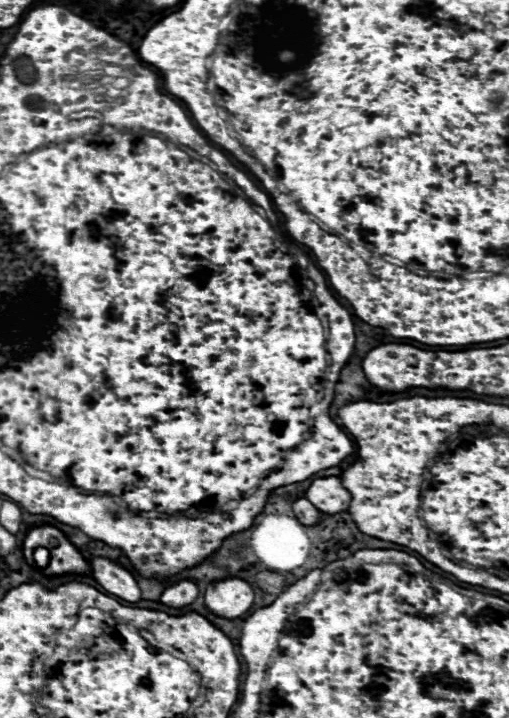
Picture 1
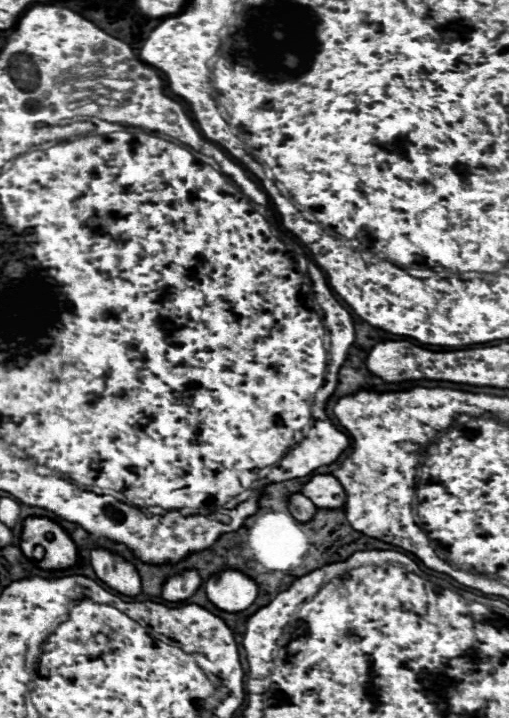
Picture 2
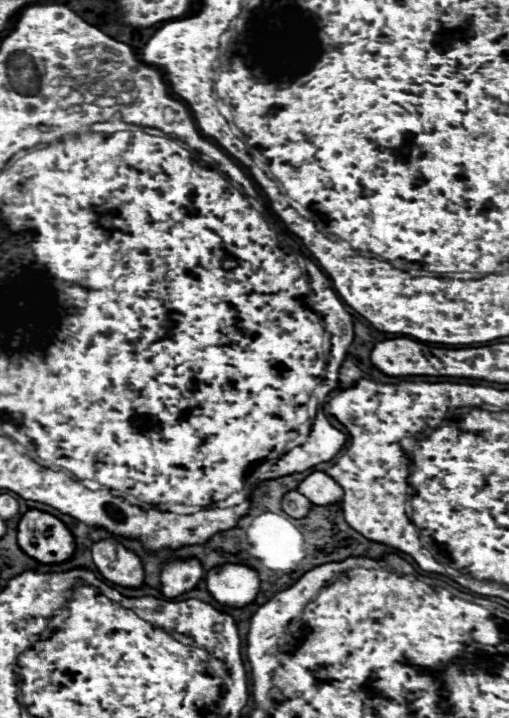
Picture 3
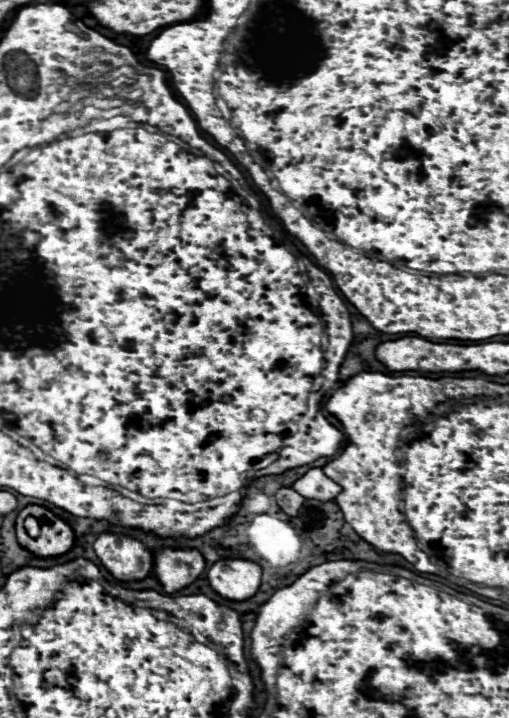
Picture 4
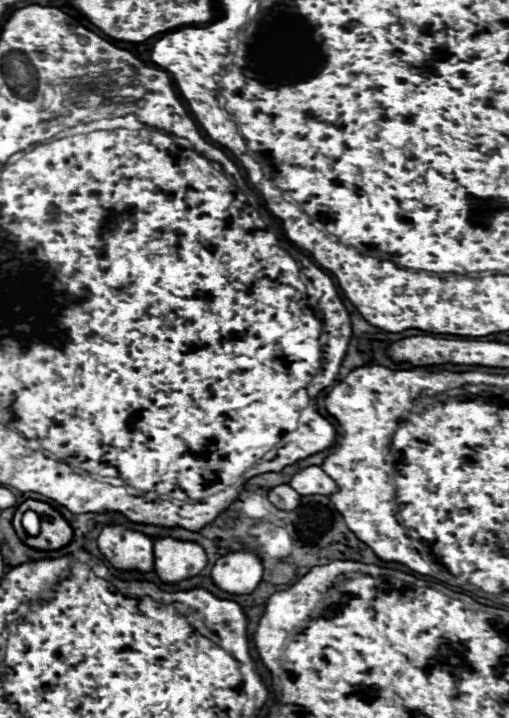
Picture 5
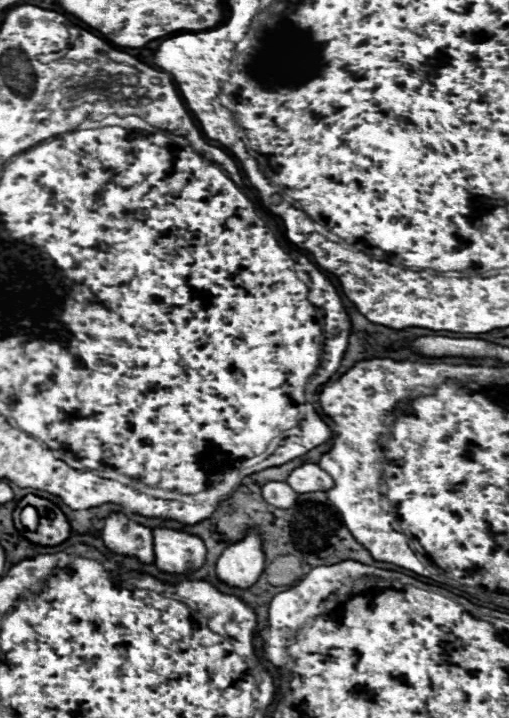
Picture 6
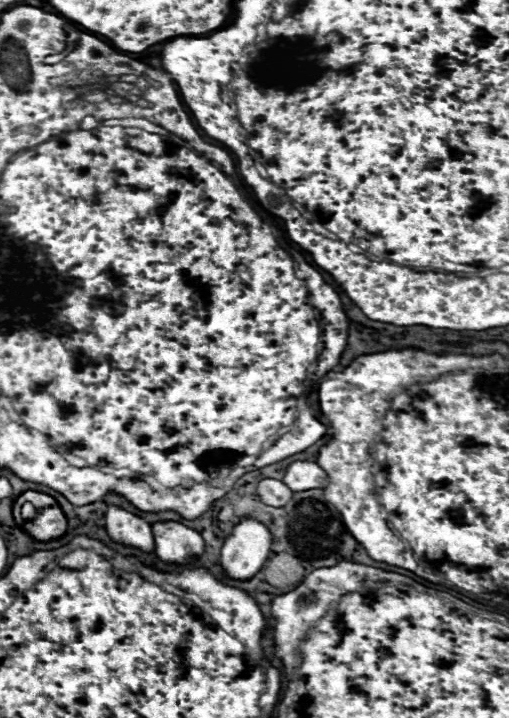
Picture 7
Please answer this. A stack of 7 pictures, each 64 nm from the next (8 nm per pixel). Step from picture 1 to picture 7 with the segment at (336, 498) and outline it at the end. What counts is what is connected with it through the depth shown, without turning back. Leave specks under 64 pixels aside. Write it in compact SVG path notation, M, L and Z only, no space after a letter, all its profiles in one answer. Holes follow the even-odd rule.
M296 460L288 466L282 482L292 490L312 490L312 488L326 488L328 476L316 462L302 462Z

